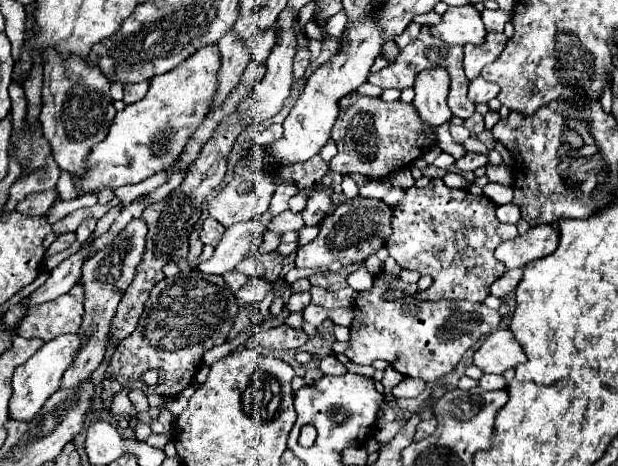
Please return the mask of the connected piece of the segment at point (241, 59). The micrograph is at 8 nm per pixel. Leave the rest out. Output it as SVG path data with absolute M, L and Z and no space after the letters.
M231 30L227 36L223 36L219 40L219 50L221 50L223 64L219 70L219 90L217 90L219 94L217 94L213 108L219 108L225 102L225 98L237 86L243 70L247 68L247 64L251 60L249 44L239 42L239 38L235 38L235 34L231 34Z

